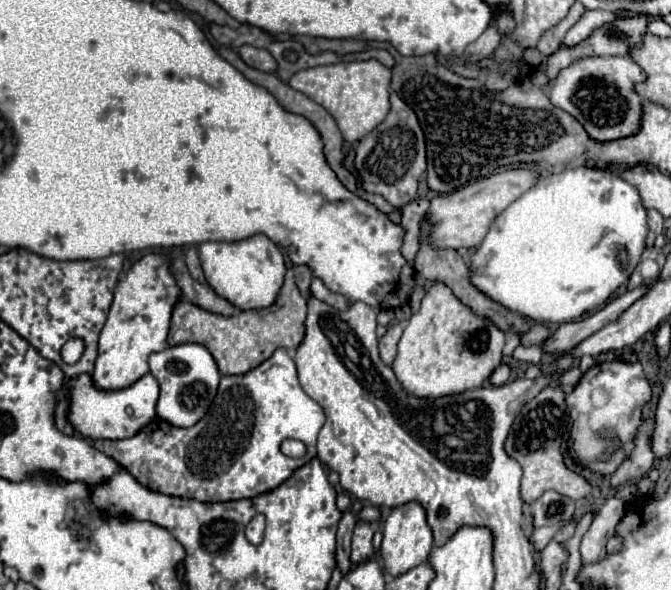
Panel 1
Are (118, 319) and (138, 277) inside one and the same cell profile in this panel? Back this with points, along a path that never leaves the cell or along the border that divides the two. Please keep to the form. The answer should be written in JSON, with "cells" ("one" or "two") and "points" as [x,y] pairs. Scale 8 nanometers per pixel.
{"cells":"one","points":[[122,315],[125,298],[133,293]]}

